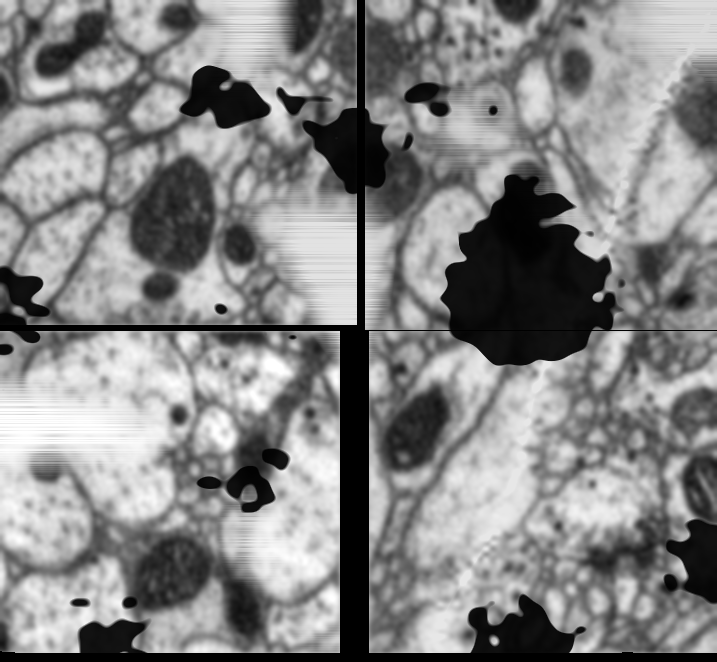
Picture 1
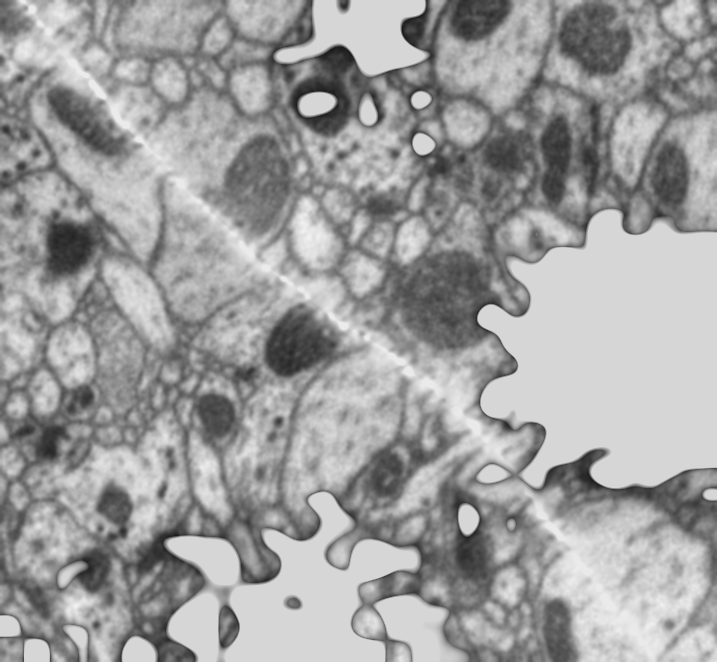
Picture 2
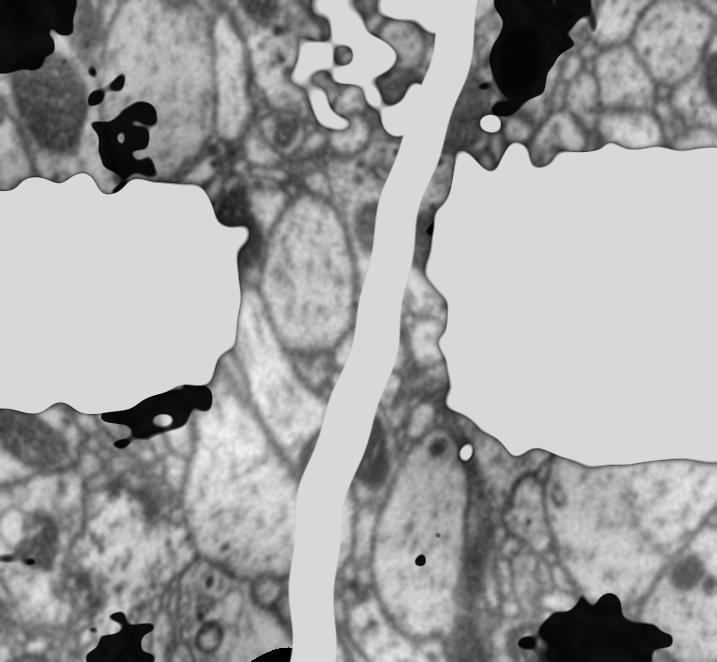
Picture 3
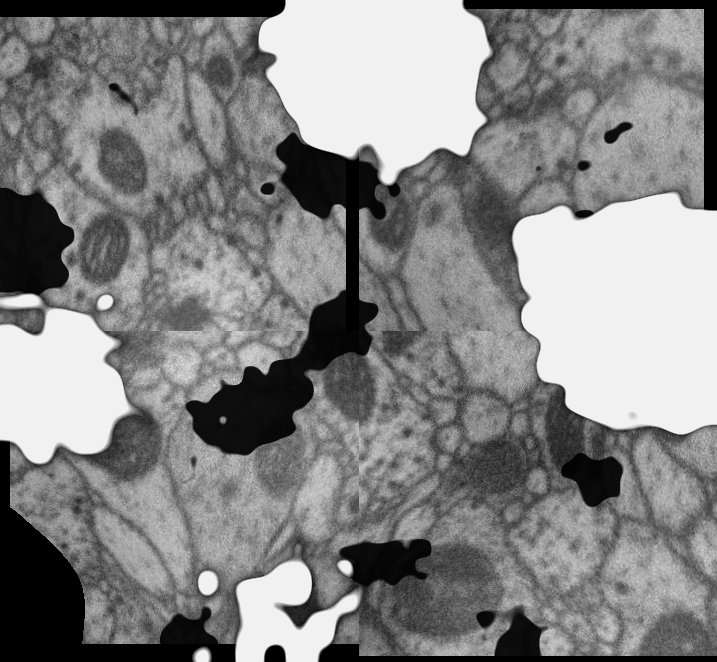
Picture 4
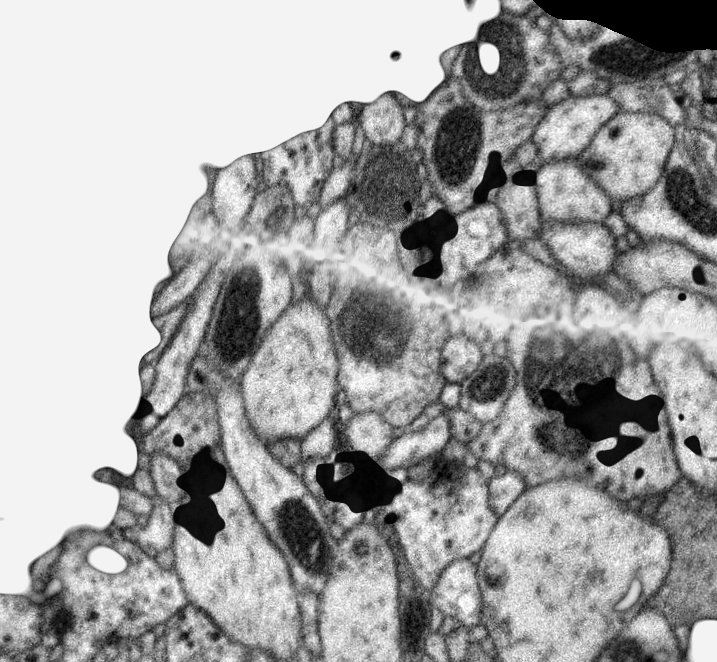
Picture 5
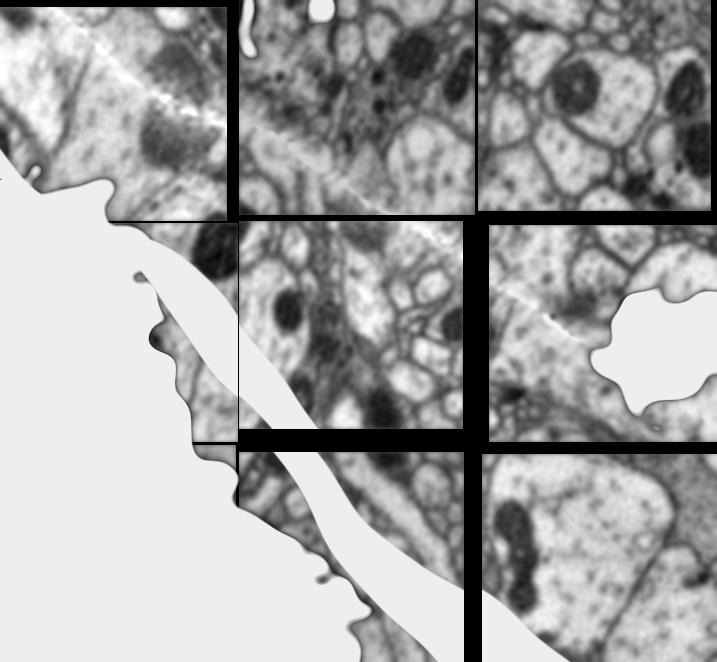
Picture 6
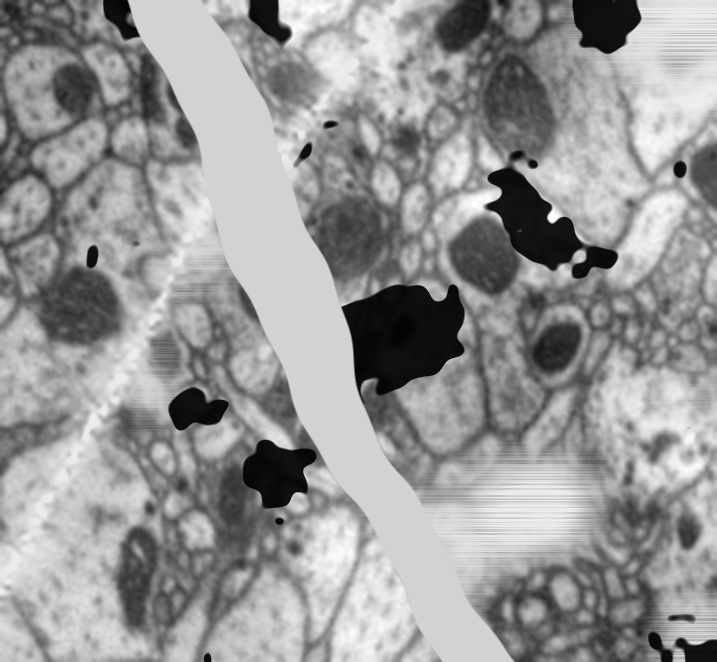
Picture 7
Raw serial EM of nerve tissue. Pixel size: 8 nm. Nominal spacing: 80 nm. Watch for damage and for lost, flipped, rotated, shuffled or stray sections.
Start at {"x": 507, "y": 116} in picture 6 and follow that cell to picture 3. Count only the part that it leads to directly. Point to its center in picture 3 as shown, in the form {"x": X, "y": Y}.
{"x": 581, "y": 93}

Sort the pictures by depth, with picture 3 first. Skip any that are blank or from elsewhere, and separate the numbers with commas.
3, 5, 1, 4, 2, 7, 6

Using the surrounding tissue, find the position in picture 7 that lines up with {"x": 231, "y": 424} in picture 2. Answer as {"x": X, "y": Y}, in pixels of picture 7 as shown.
{"x": 542, "y": 351}

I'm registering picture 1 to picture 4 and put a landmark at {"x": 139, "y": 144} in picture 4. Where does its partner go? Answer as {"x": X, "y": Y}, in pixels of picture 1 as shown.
{"x": 676, "y": 399}

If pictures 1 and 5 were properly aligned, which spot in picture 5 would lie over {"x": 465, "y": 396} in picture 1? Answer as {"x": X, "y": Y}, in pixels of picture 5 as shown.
{"x": 273, "y": 515}

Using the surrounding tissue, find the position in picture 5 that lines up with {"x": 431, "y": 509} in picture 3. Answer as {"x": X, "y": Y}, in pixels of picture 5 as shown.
{"x": 365, "y": 592}

